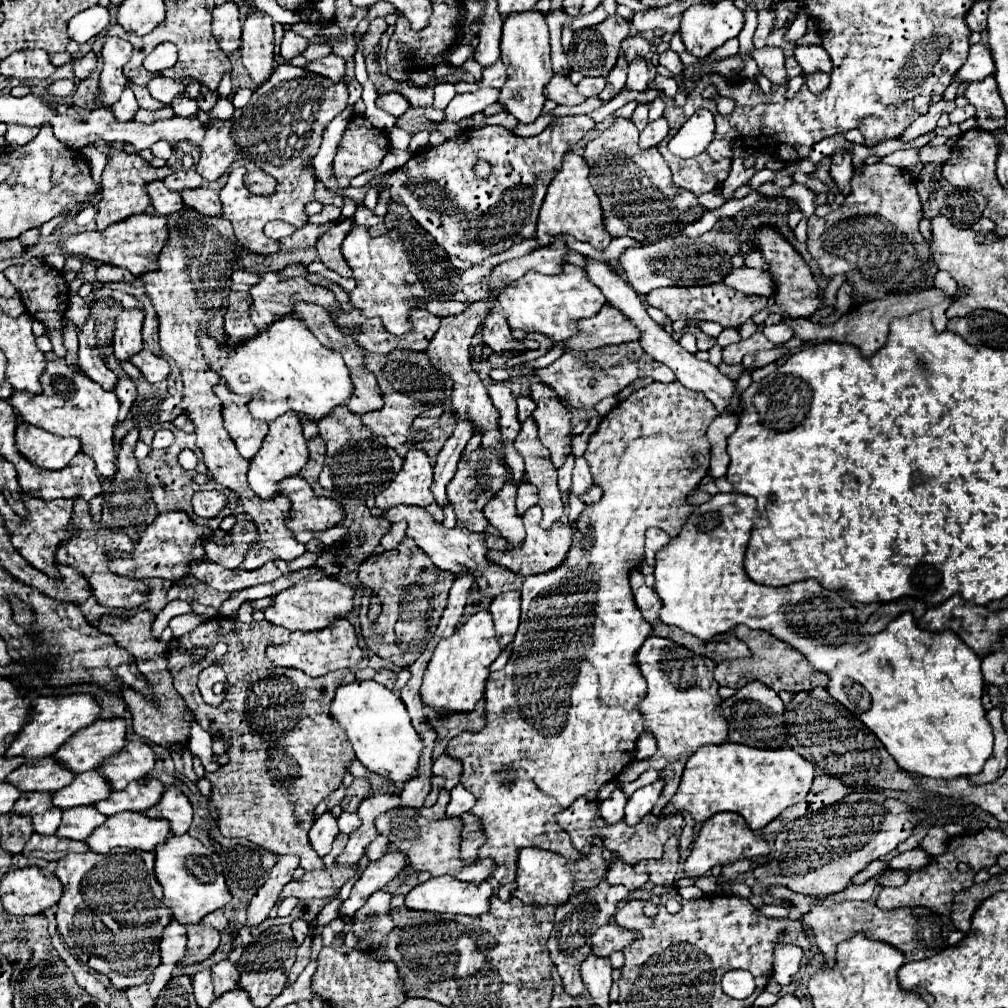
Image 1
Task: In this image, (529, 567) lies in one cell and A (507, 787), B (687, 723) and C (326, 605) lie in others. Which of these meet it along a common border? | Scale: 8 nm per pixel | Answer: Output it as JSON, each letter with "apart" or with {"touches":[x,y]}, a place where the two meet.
{"A":{"touches":[568,546]},"B":"apart","C":"apart"}

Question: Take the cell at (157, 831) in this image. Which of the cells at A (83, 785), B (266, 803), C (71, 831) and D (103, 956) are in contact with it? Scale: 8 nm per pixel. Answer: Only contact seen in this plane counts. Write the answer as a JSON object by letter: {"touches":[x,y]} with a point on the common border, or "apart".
{"A":"apart","B":"apart","C":{"touches":[95,829]},"D":{"touches":[143,849]}}

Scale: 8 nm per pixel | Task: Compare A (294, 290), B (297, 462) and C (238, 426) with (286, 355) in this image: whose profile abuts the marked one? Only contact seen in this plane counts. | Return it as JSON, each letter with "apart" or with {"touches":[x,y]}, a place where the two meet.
{"A":{"touches":[273,320]},"B":{"touches":[284,413]},"C":{"touches":[247,403]}}

